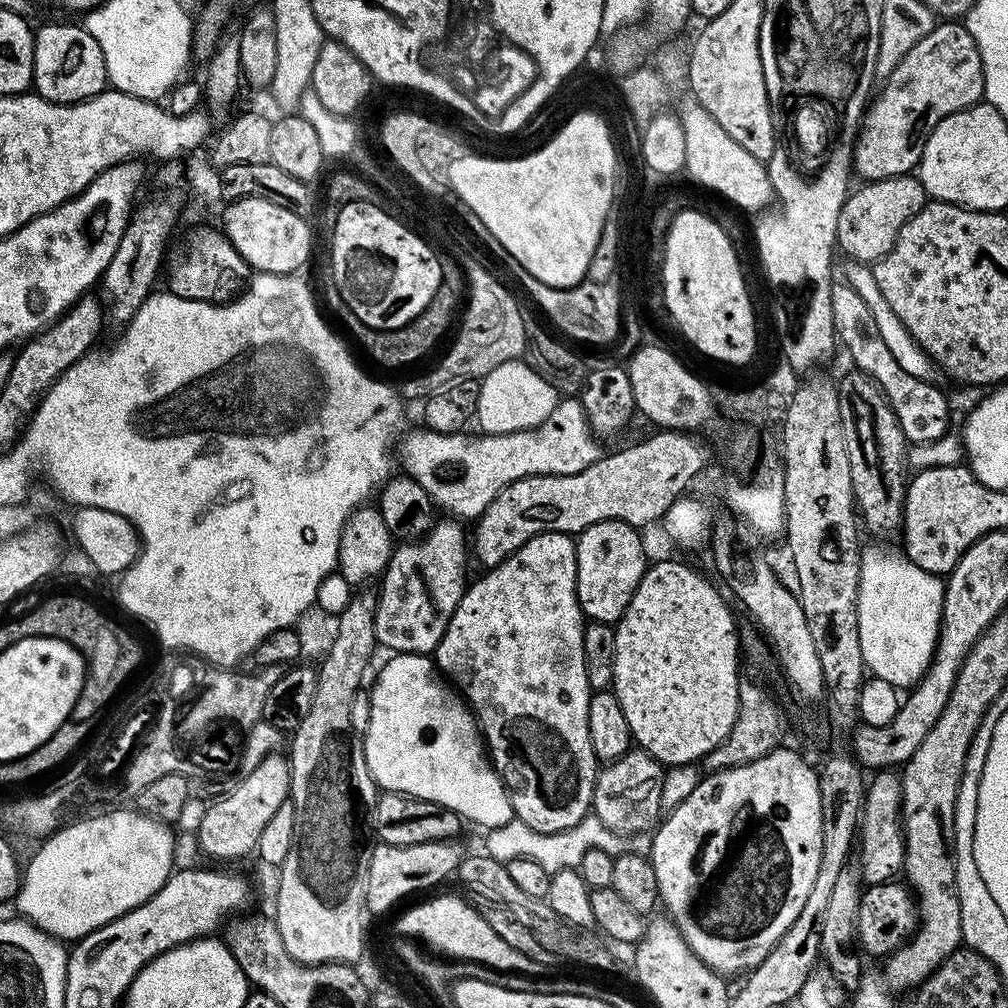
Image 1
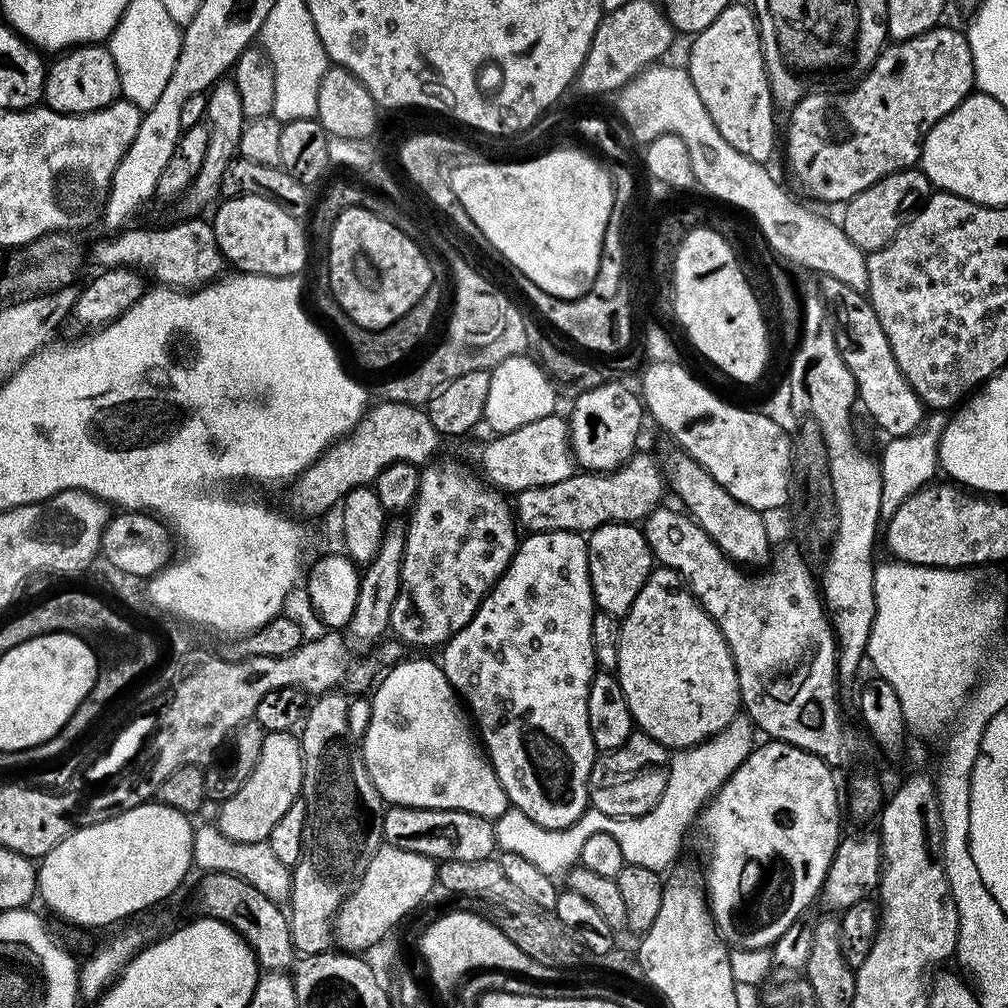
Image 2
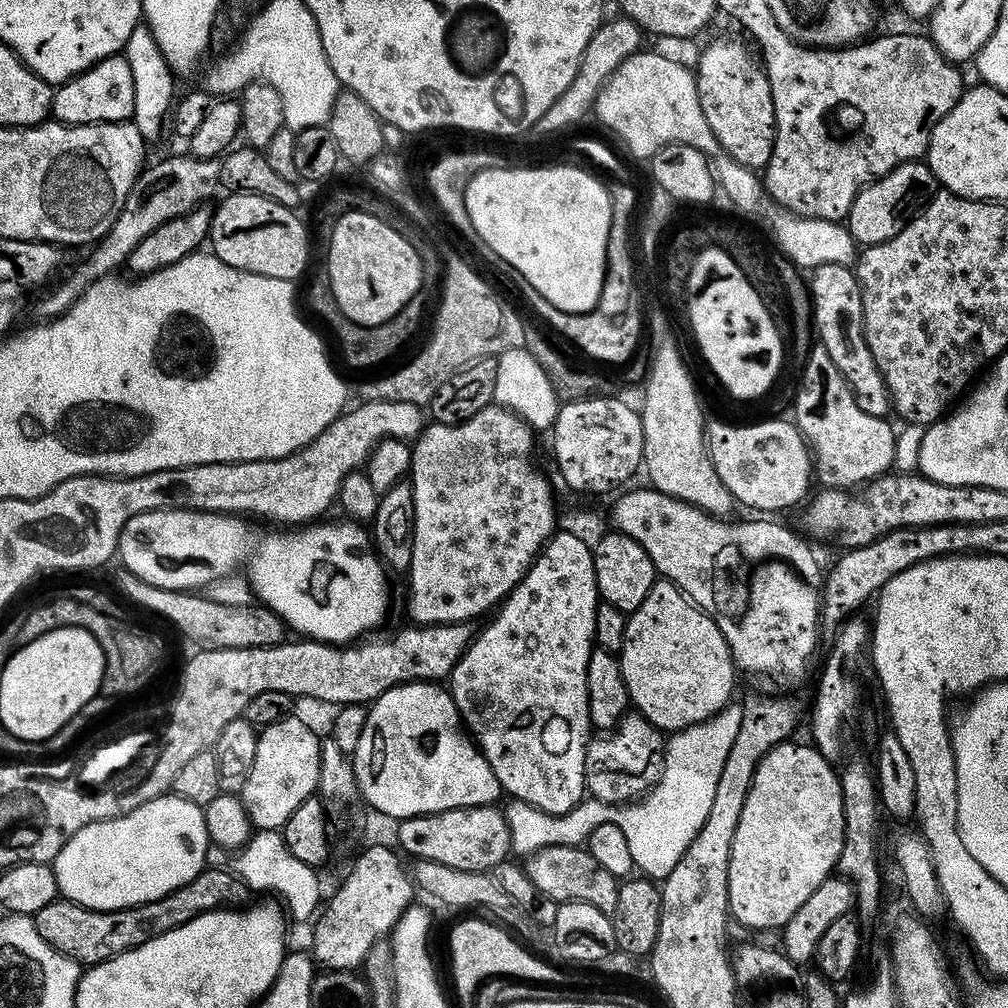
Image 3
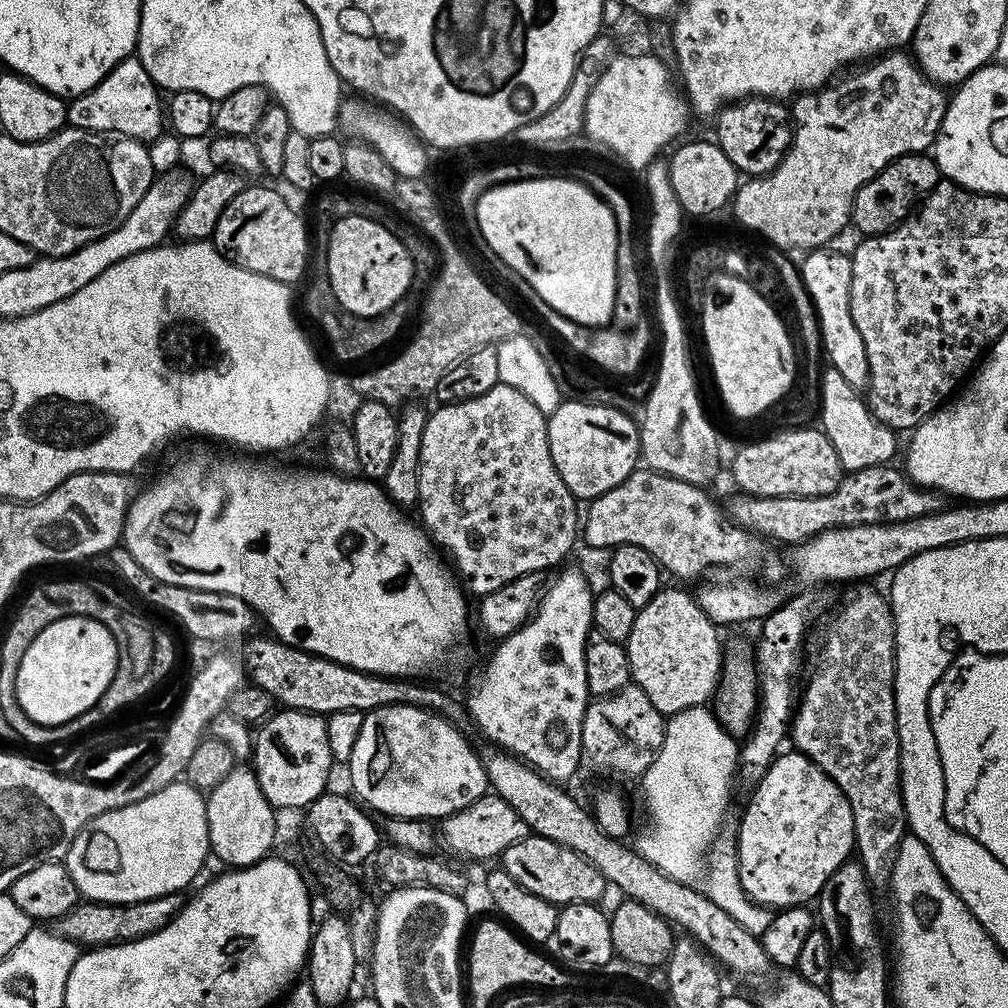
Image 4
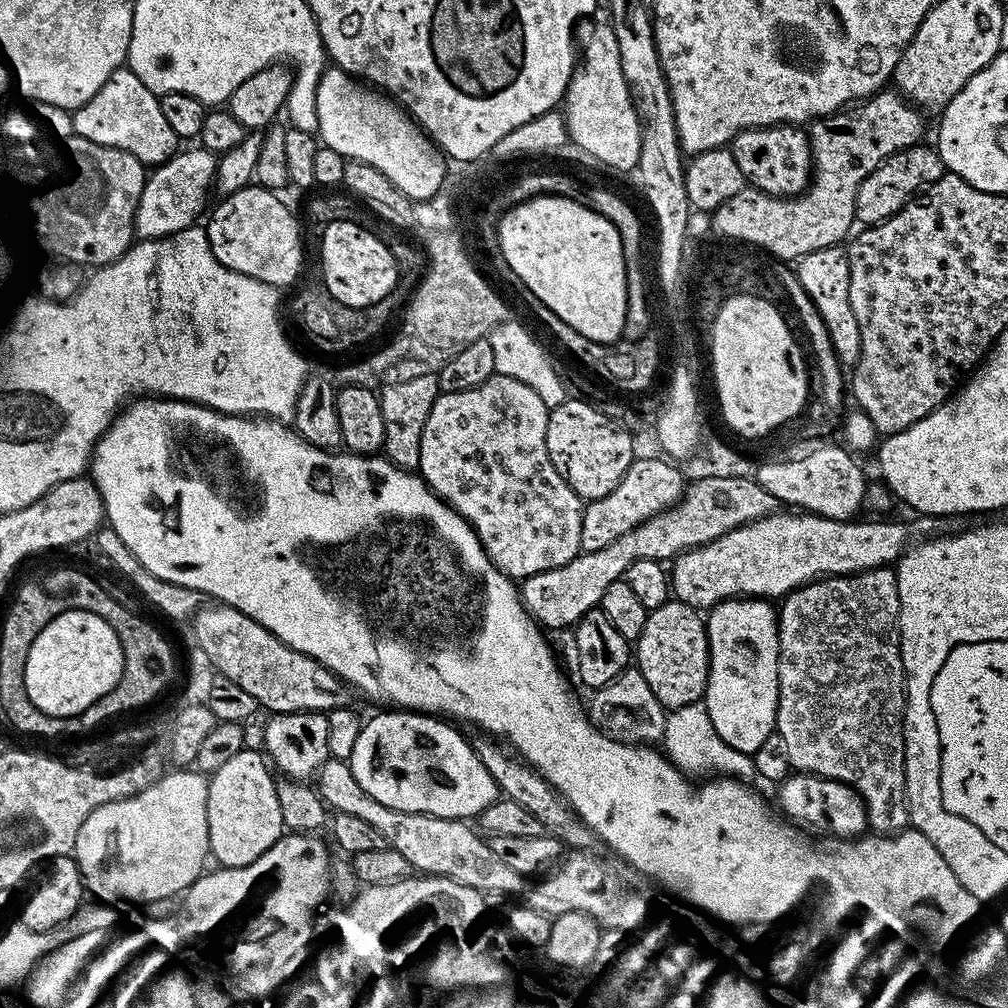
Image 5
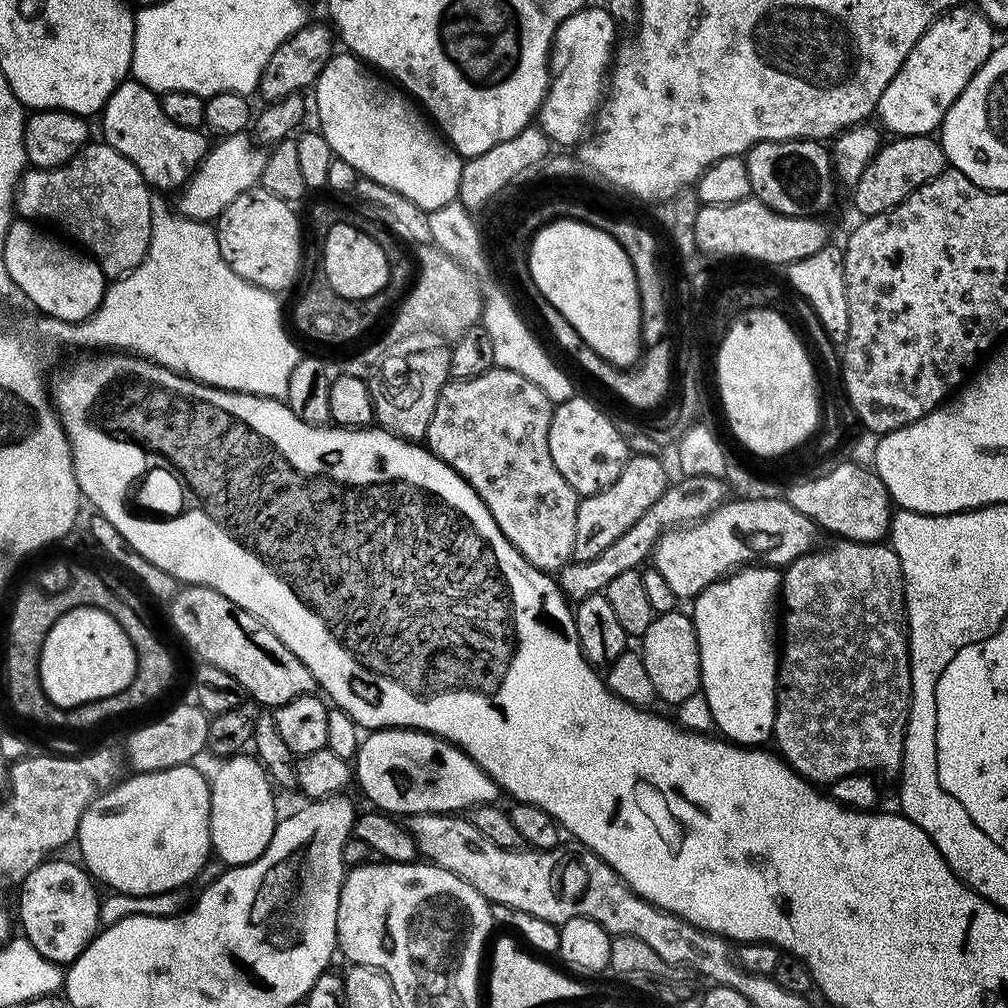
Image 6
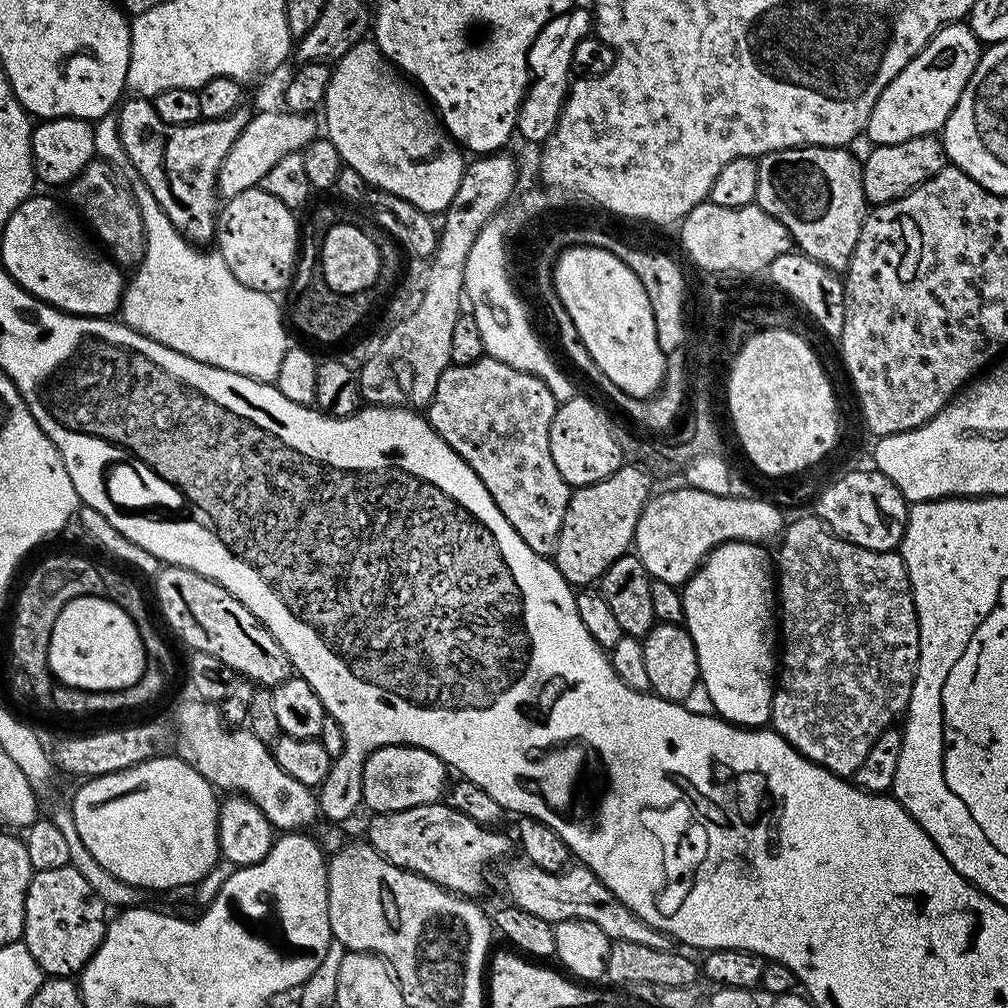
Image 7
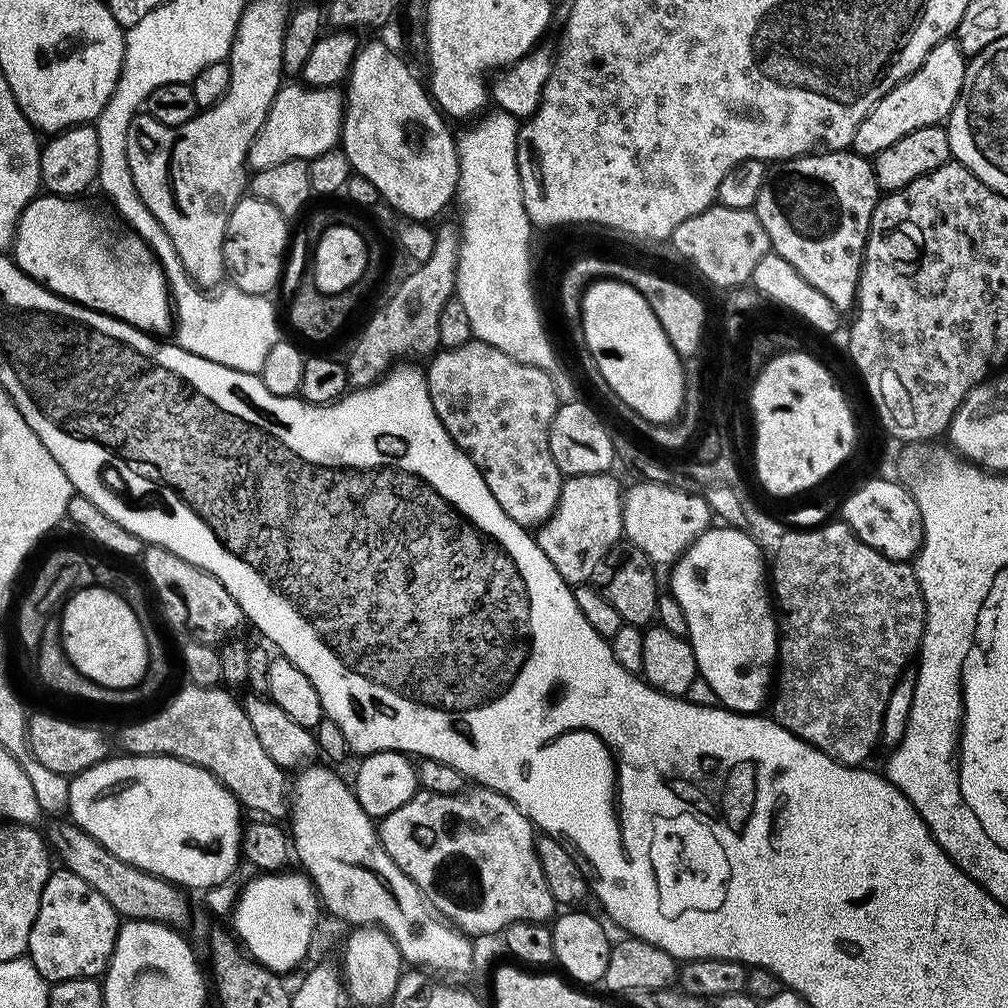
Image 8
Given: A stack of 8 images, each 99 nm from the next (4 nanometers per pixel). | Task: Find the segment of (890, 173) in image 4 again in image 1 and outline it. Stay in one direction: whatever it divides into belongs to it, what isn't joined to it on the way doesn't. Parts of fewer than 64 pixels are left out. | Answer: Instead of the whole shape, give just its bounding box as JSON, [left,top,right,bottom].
[836,174,926,262]

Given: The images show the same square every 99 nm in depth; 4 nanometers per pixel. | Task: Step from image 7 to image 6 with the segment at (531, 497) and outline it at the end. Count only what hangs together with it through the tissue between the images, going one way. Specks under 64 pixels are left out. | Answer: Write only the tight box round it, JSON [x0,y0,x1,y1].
[426,366,581,574]

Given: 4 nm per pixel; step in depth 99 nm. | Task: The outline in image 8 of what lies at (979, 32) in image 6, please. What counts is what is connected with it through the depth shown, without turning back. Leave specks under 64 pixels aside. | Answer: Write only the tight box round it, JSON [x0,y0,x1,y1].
[851,39,965,158]

